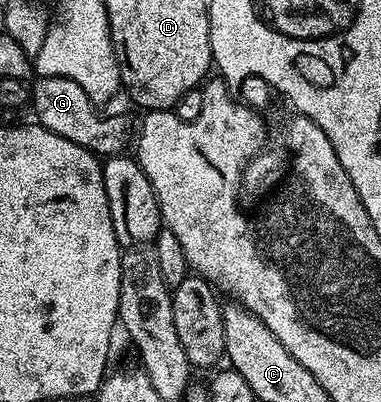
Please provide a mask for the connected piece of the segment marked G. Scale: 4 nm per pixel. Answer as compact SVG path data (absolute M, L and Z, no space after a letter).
M44 76L36 79L36 83L30 89L30 107L34 109L37 124L43 126L44 129L53 131L56 135L60 135L64 139L70 140L72 143L78 143L79 146L86 150L90 150L96 156L109 157L121 154L126 143L126 135L131 134L127 119L122 115L110 115L108 117L99 117L94 113L96 109L95 102L89 99L86 91L74 80L66 76Z

